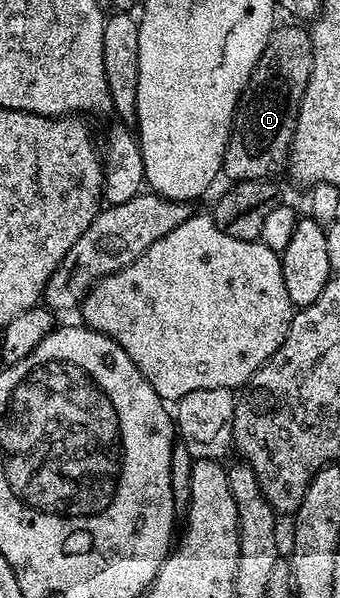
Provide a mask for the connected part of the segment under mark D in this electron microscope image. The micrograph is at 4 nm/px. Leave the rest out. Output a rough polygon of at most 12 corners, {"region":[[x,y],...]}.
{"region":[[274,28],[237,101],[230,182],[286,168],[313,62]]}

